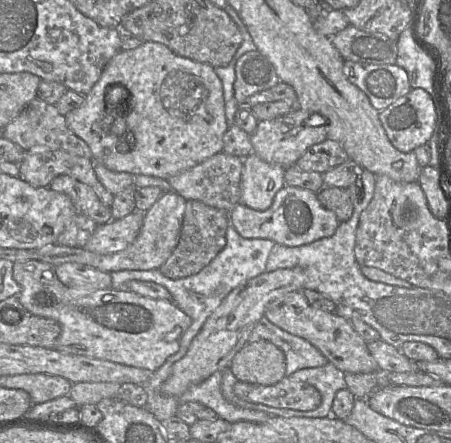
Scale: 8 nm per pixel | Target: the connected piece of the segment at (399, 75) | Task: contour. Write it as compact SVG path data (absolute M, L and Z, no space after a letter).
M345 60L343 72L378 111L384 110L412 89L407 72L396 64L361 64Z

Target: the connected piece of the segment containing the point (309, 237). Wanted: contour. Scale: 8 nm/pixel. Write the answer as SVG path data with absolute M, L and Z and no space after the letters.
M287 185L276 193L272 205L267 210L254 210L240 202L229 211L229 221L243 238L269 239L275 244L288 247L301 246L330 237L340 223L332 211L321 205L317 193Z

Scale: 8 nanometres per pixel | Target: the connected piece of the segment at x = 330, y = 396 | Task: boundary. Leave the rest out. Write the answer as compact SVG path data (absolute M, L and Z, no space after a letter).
M328 362L324 366L297 370L289 376L290 380L313 385L321 394L320 405L308 411L274 408L265 411L270 416L325 418L332 416L332 403L337 391L346 389L345 373Z

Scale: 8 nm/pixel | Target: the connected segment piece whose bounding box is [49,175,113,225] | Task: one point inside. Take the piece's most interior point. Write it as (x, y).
(84, 199)

